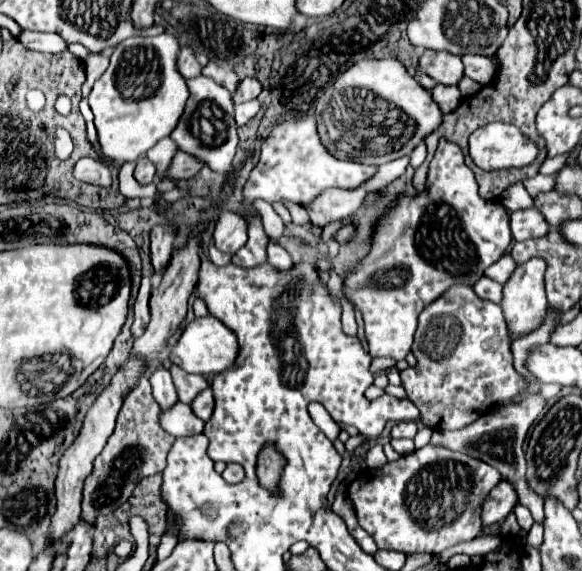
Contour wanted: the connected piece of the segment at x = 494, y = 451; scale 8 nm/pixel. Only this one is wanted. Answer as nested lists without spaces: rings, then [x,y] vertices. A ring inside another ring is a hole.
[[[535,392],[535,394],[527,396],[521,402],[505,404],[501,410],[497,410],[493,414],[487,414],[487,416],[481,416],[479,420],[475,420],[471,426],[467,426],[463,430],[457,430],[457,432],[433,432],[433,438],[431,438],[433,444],[441,444],[445,448],[471,454],[473,458],[485,460],[487,464],[497,468],[501,472],[501,476],[505,480],[509,480],[517,488],[519,504],[523,504],[523,506],[527,506],[531,510],[531,514],[533,514],[537,524],[543,524],[545,512],[543,512],[543,500],[527,488],[523,438],[527,436],[527,432],[533,426],[533,422],[545,412],[545,404],[547,404],[547,400],[541,396],[541,392]]]

